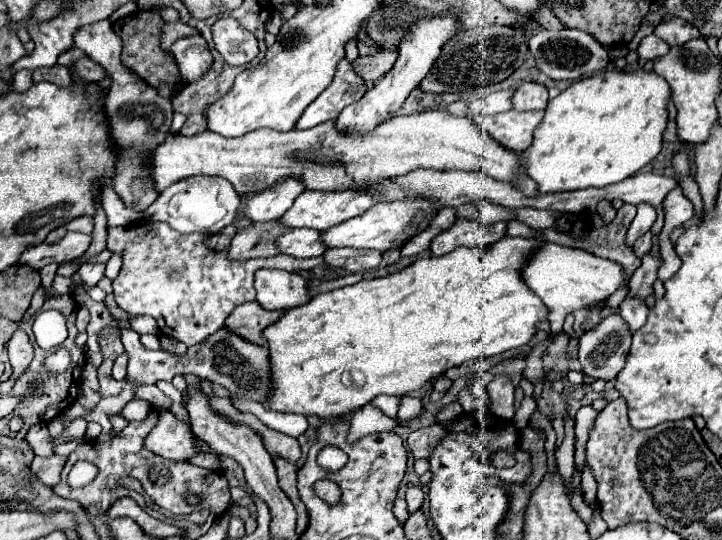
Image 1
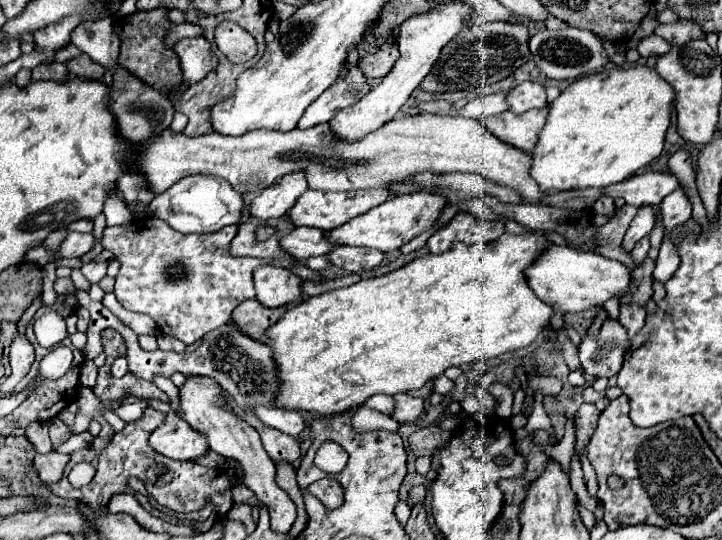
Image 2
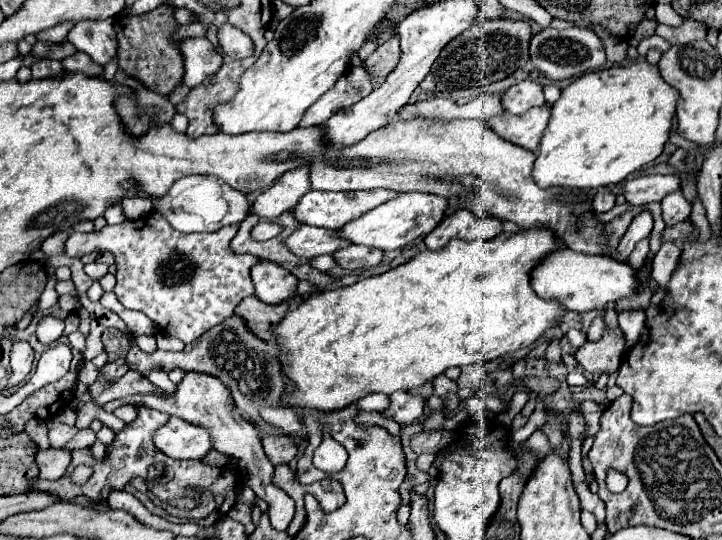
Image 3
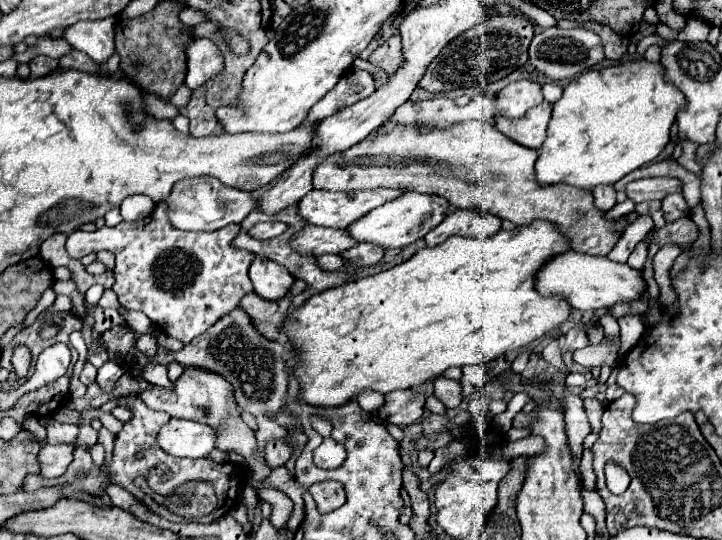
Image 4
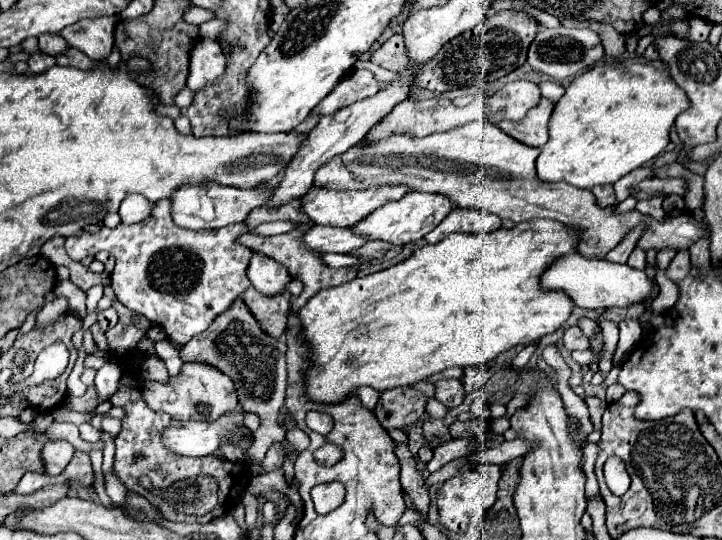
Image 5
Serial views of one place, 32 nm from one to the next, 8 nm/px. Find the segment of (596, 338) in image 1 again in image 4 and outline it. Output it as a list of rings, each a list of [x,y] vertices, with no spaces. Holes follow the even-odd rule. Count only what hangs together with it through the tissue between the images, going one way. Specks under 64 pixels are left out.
[[[606,340],[600,344],[600,346],[586,346],[582,350],[576,350],[574,352],[574,360],[582,366],[586,366],[588,370],[590,368],[600,368],[602,364],[610,364],[612,368],[616,366],[616,352],[618,352],[618,344],[616,346],[610,346]]]

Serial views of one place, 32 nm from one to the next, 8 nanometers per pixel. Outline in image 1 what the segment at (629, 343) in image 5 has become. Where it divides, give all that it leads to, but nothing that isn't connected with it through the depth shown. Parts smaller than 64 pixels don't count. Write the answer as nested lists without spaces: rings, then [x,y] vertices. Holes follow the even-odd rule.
[[[630,298],[630,300],[624,300],[620,304],[620,316],[628,324],[630,332],[634,334],[636,330],[640,330],[644,326],[646,316],[648,316],[648,308],[646,308],[644,302],[640,302],[636,298]]]

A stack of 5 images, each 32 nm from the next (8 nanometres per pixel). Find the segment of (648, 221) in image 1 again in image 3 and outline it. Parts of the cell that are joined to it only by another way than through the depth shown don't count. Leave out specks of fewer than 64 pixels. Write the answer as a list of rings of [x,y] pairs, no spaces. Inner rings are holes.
[[[642,212],[642,214],[638,214],[638,216],[634,216],[634,220],[632,220],[632,224],[628,226],[624,238],[622,238],[620,244],[616,246],[616,252],[612,254],[612,258],[624,262],[624,260],[630,256],[630,252],[634,250],[636,242],[640,242],[640,240],[644,240],[646,236],[650,236],[652,226],[654,226],[654,222],[652,222],[652,216],[650,216],[648,212]]]

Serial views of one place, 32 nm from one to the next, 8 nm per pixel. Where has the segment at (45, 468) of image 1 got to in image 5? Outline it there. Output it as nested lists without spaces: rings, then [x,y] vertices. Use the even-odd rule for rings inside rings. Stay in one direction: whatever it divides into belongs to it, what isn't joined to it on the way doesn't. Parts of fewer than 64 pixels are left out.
[[[50,440],[46,442],[46,446],[42,448],[42,460],[46,466],[46,474],[56,476],[60,474],[66,464],[72,460],[74,456],[74,446],[66,440]]]

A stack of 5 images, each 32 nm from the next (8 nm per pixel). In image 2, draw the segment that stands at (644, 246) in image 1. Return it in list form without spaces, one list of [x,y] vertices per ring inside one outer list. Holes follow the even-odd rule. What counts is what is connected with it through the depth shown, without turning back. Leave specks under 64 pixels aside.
[[[644,236],[640,242],[636,242],[636,246],[632,250],[632,260],[636,260],[636,266],[642,264],[642,260],[648,254],[648,250],[650,250],[650,242],[648,242],[648,236]]]

